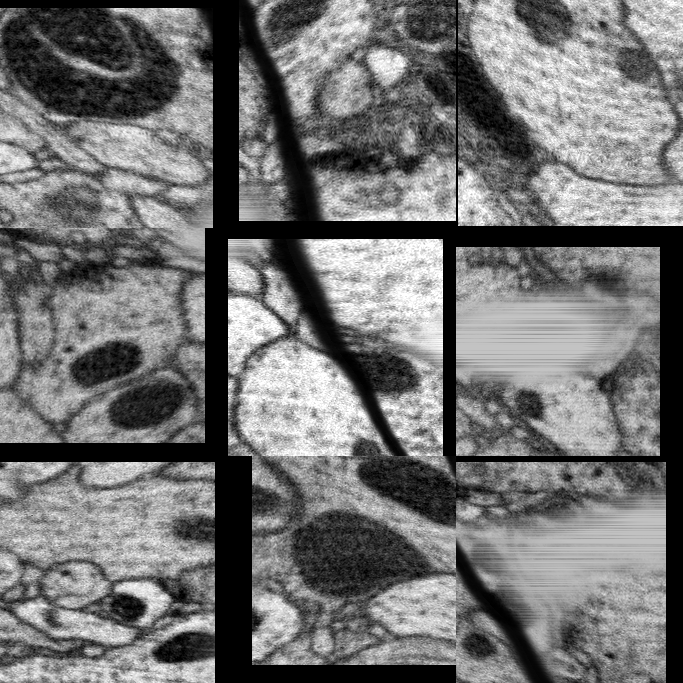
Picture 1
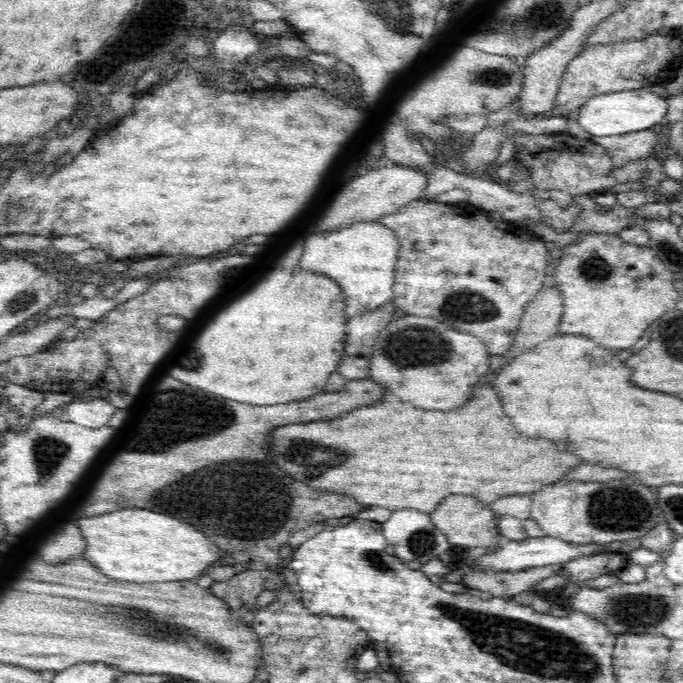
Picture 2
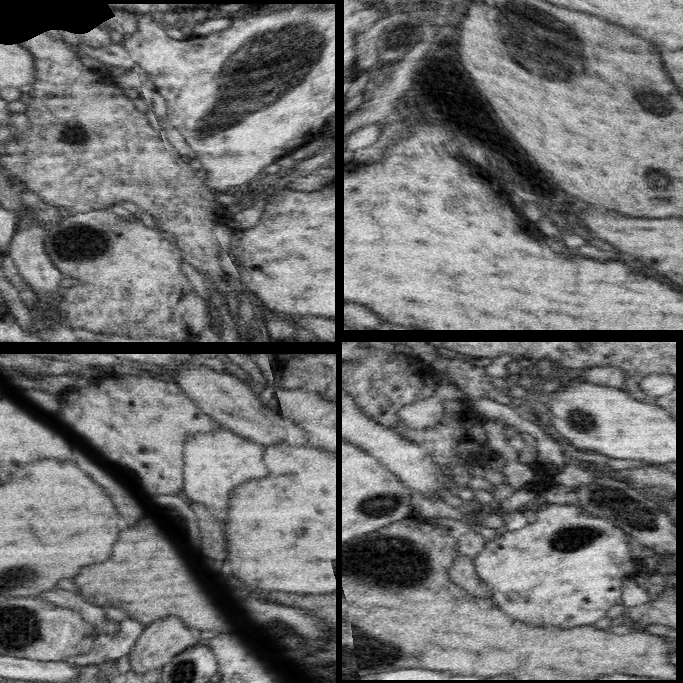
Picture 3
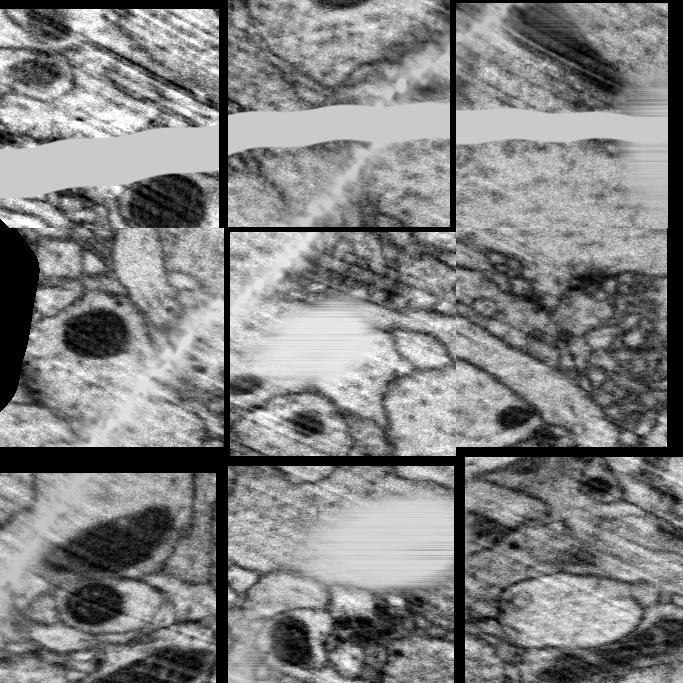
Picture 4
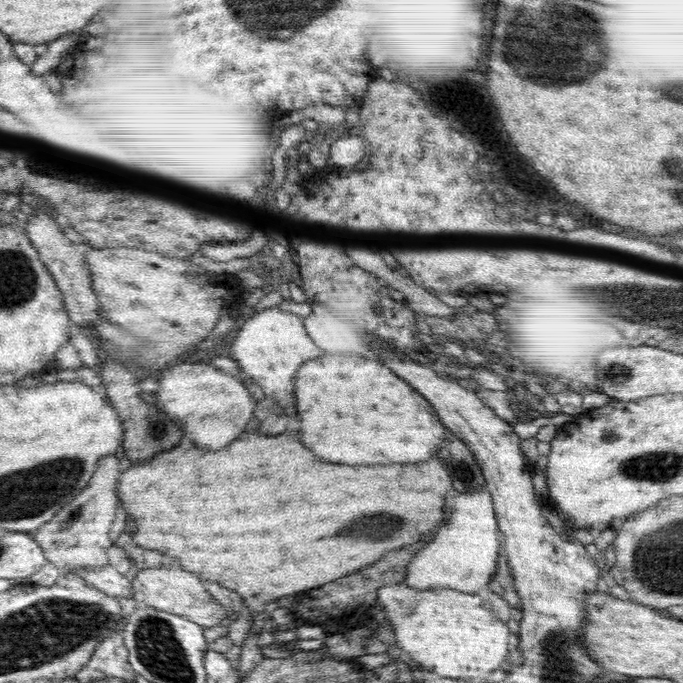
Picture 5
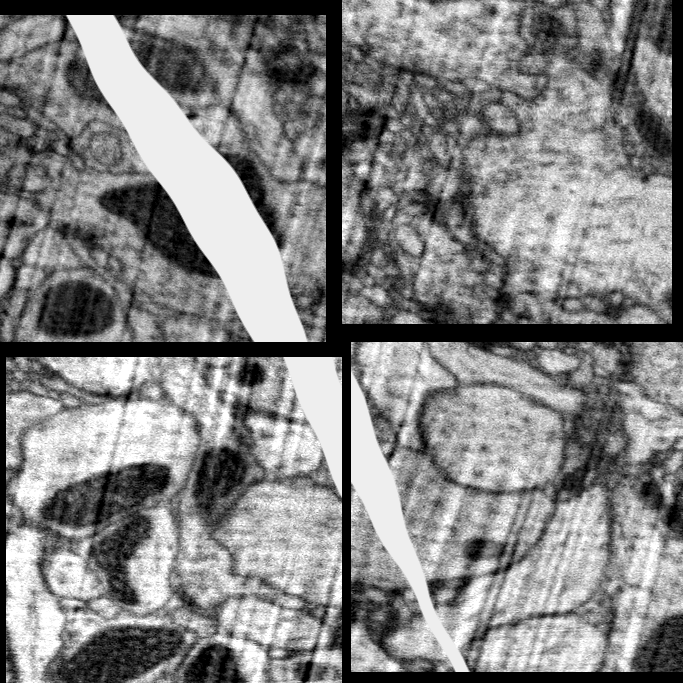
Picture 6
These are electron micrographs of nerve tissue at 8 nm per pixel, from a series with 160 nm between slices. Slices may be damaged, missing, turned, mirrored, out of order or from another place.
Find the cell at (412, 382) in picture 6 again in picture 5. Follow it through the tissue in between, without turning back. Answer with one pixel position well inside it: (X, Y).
(273, 346)

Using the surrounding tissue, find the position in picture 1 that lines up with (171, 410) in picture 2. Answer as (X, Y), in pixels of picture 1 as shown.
(426, 483)

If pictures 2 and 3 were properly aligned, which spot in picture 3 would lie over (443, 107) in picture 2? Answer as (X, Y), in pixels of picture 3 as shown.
(117, 263)

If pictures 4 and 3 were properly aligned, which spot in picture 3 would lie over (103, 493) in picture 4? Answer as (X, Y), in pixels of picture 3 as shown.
(39, 526)

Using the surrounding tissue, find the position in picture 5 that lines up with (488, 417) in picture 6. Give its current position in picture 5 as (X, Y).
(374, 396)

